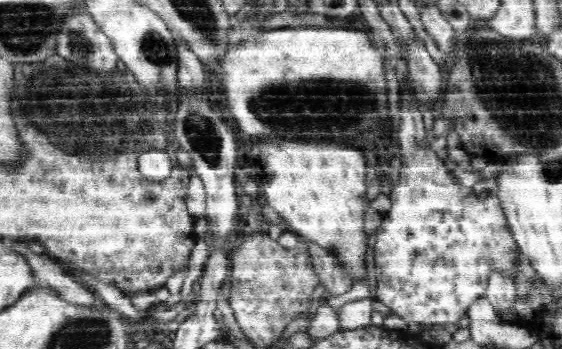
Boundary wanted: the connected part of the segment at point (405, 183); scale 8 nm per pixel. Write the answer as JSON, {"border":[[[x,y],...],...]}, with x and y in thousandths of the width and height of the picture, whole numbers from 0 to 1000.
{"border":[[[728,221],[710,264],[710,415],[715,487],[710,487],[712,533],[690,544],[698,576],[694,602],[681,613],[676,648],[660,691],[665,711],[671,860],[731,931],[767,928],[774,937],[802,923],[813,926],[829,905],[833,877],[867,831],[868,794],[883,771],[911,785],[922,739],[920,693],[900,653],[900,622],[888,562],[851,573],[836,539],[811,527],[808,504],[790,481],[776,441],[756,418],[758,367],[751,347],[751,315],[733,266]]]}

